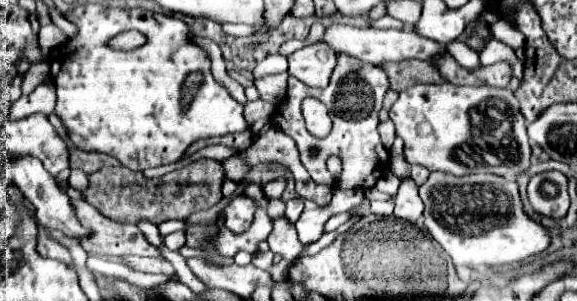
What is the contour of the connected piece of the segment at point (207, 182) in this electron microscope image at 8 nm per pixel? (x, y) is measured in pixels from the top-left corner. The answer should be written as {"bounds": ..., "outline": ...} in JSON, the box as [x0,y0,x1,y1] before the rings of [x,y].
{"bounds":[82,160,224,224],"outline":[[[200,160],[190,164],[188,168],[184,166],[178,172],[170,172],[162,178],[152,178],[152,180],[124,166],[104,166],[94,174],[90,174],[90,186],[82,194],[94,208],[98,208],[104,216],[112,220],[136,224],[138,220],[146,218],[154,224],[160,224],[170,218],[186,220],[192,212],[208,210],[214,204],[218,204],[222,200],[222,178],[224,170],[216,160]]]}

